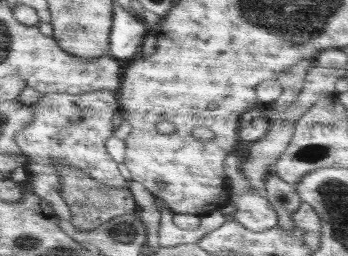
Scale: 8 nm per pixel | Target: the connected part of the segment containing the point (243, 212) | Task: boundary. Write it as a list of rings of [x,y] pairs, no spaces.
[[[247,193],[230,195],[230,205],[235,206],[235,213],[229,219],[239,221],[244,227],[254,232],[268,230],[278,223],[277,212],[264,194]]]

